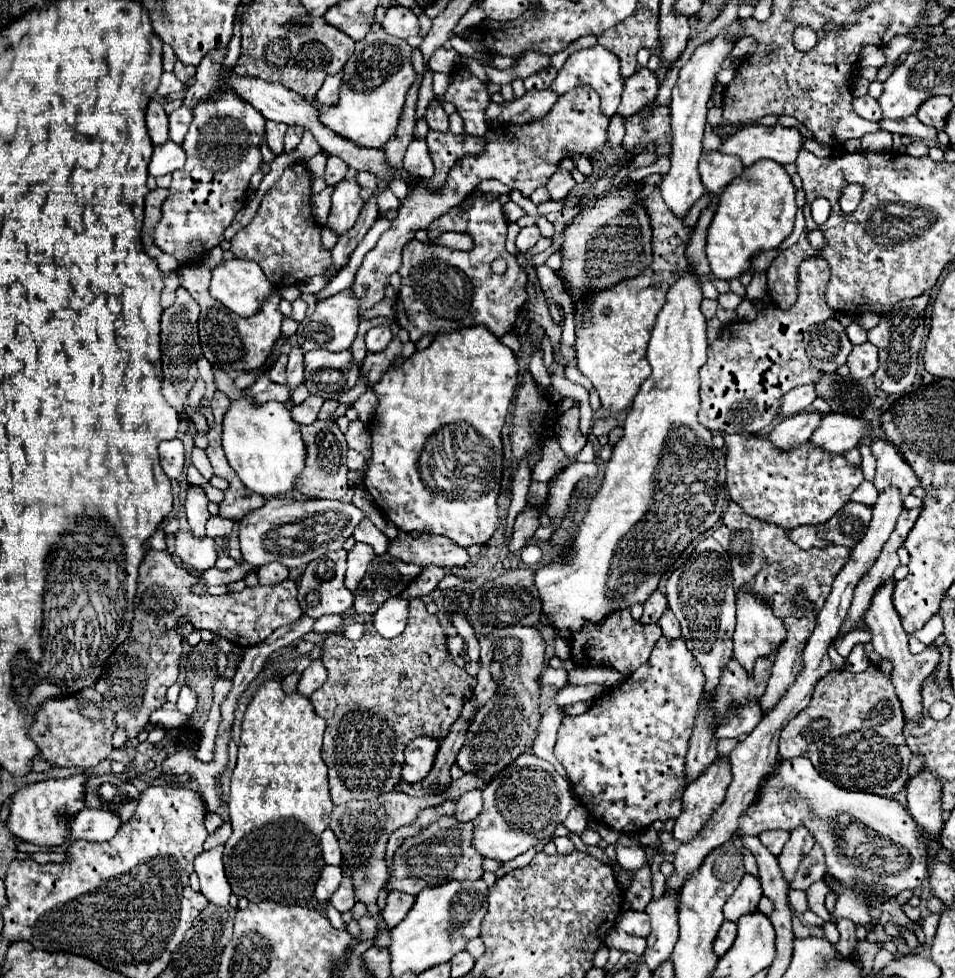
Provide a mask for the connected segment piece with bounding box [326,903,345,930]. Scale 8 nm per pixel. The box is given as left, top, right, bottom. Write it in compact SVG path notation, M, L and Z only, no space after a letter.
M327 903L326 909L326 916L329 919L331 925L336 929L344 930L345 924L342 920L341 913L338 912L331 903Z

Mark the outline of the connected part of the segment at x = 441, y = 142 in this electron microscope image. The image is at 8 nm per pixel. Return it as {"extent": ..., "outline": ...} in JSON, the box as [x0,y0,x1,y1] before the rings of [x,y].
{"extent":[427,129,485,191],"outline":[[[429,129],[427,147],[435,163],[435,177],[427,183],[429,189],[439,191],[447,183],[447,173],[467,155],[479,155],[485,147],[483,137],[473,135],[453,135],[453,133],[435,133]]]}

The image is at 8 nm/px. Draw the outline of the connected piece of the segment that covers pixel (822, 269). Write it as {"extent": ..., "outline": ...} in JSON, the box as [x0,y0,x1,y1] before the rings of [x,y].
{"extent":[699,257,835,433],"outline":[[[819,257],[811,261],[803,261],[799,267],[799,299],[789,311],[779,311],[777,307],[767,307],[757,315],[755,321],[735,321],[723,327],[721,337],[709,347],[707,363],[701,367],[701,411],[699,421],[711,431],[725,431],[725,433],[757,433],[765,431],[773,417],[777,415],[781,397],[805,383],[813,383],[819,379],[819,371],[811,365],[805,347],[803,335],[813,323],[823,323],[825,319],[833,317],[835,311],[823,301],[823,289],[827,285],[827,263]]]}

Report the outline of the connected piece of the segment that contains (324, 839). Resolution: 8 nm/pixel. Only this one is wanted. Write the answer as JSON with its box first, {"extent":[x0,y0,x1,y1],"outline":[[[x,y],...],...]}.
{"extent":[321,829,341,865],"outline":[[[325,829],[321,835],[321,849],[323,849],[323,859],[327,865],[341,865],[341,853],[339,845],[335,841],[335,833],[331,829]]]}

